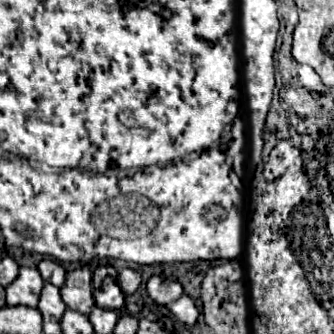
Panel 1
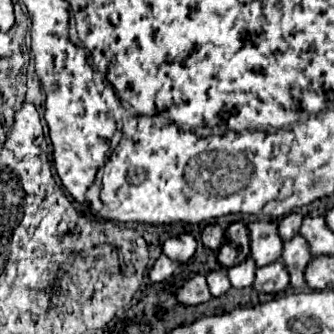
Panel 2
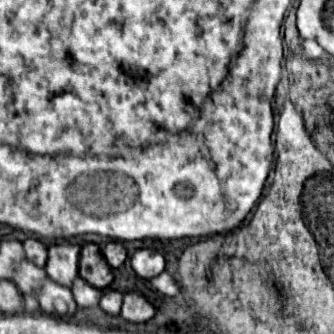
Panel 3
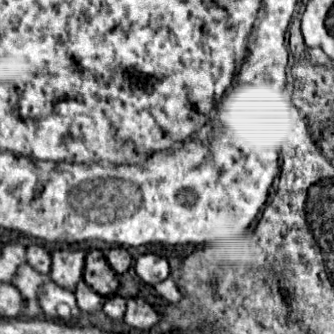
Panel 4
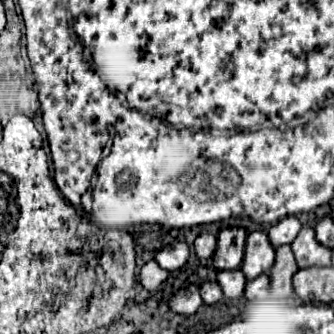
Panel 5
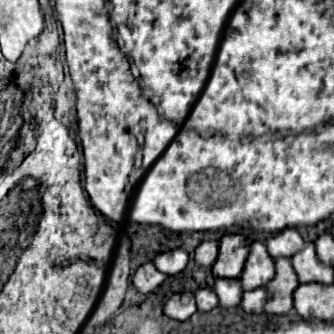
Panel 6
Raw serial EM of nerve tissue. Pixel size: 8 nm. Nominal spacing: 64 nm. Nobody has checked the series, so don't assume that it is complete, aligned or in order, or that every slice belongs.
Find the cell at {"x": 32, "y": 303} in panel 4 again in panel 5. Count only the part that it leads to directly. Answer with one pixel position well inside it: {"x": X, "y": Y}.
{"x": 284, "y": 268}

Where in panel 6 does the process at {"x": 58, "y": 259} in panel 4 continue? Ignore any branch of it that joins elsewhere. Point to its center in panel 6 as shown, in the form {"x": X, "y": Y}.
{"x": 259, "y": 268}

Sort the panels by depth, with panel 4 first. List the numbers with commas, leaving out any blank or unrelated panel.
4, 3, 2, 1, 5, 6

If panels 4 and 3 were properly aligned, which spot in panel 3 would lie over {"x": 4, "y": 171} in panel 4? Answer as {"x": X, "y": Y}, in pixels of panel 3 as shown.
{"x": 0, "y": 165}

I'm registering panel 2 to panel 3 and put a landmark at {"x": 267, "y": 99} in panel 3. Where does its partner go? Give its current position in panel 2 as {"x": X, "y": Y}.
{"x": 49, "y": 91}

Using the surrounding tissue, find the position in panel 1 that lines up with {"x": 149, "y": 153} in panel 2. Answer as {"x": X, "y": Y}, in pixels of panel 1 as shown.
{"x": 198, "y": 193}

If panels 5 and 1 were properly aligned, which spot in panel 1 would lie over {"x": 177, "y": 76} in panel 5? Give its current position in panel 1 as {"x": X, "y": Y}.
{"x": 161, "y": 111}

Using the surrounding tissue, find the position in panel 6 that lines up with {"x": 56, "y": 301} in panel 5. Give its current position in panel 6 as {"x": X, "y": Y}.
{"x": 75, "y": 307}

